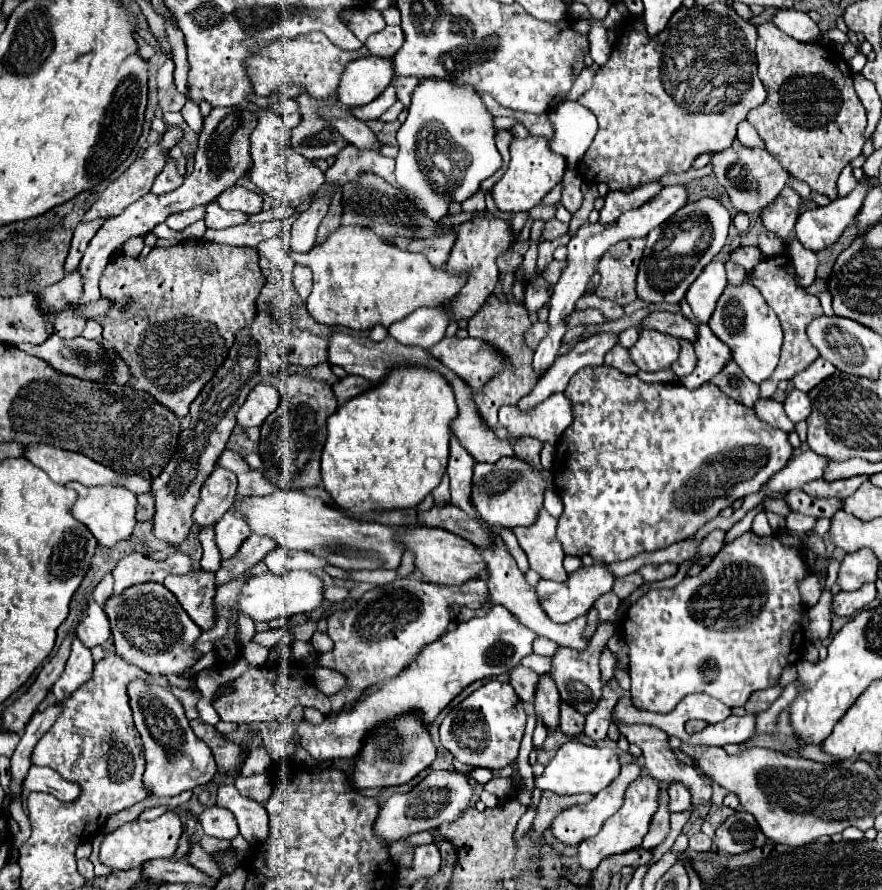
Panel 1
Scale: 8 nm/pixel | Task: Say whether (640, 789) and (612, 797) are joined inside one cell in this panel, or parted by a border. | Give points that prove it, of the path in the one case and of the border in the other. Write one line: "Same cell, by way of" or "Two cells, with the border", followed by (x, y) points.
Two cells, with the border (579, 846), (580, 843), (597, 835), (602, 825), (615, 816), (618, 809), (622, 806), (627, 788), (641, 776)

